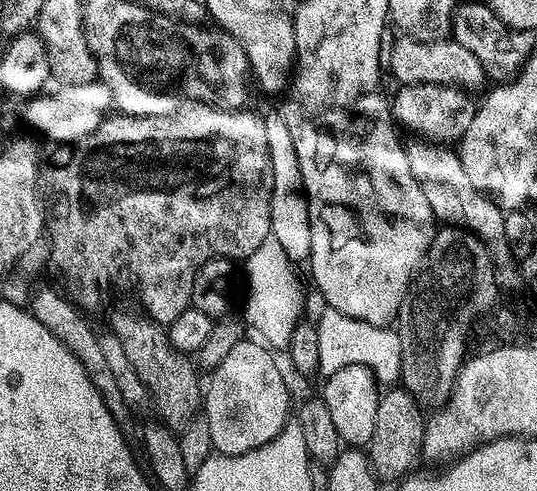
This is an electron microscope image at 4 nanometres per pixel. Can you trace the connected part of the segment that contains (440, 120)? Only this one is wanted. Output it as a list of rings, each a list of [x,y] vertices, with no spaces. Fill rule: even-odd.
[[[441,84],[400,85],[395,98],[390,99],[391,113],[404,131],[412,130],[412,135],[428,142],[455,144],[465,136],[469,124],[473,124],[476,103],[470,102],[468,91],[458,86],[442,86]]]

